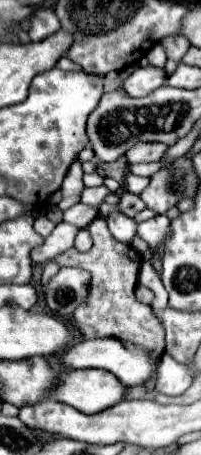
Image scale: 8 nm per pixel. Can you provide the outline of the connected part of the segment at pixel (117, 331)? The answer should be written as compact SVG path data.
M97 217L87 229L93 237L93 247L89 251L81 253L75 247L71 247L69 251L57 257L57 263L61 267L81 267L91 273L89 297L75 309L75 315L73 315L79 331L83 333L85 339L117 338L119 341L137 343L145 349L149 349L147 339L153 339L153 335L161 335L163 339L161 349L149 349L153 351L155 357L159 357L165 351L163 325L157 321L149 305L143 305L135 299L135 285L137 285L137 275L139 275L143 257L131 245L117 241L109 233L107 221L103 217Z

